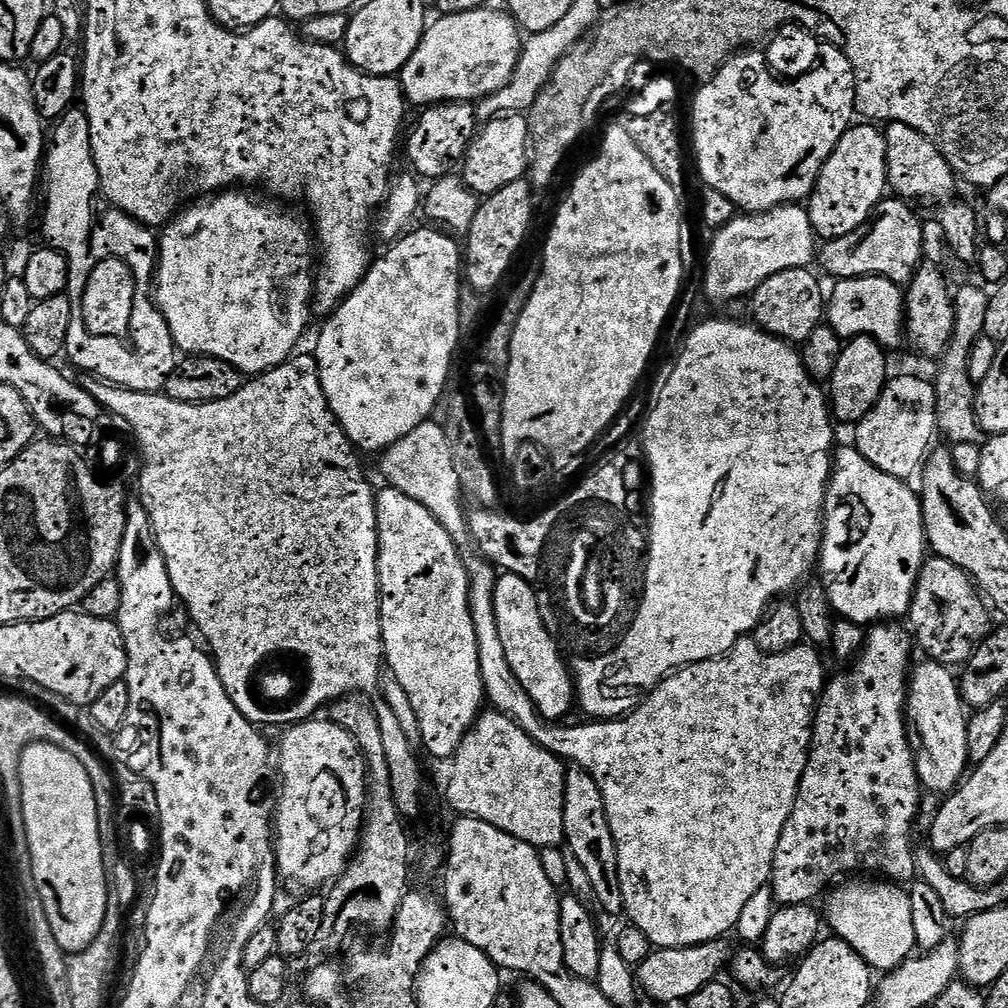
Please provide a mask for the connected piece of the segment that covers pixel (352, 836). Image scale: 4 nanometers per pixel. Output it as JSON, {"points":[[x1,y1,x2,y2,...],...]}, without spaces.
{"points":[[305,718,291,726,283,729,284,737,280,740,280,748,278,744,278,772,284,776,284,789,279,789,278,803,276,805,276,815,274,817,274,839,276,841,276,867,279,875,284,876,288,880,293,880,296,884,301,884,304,890,316,890,319,884,327,885,329,882,335,881,342,875,344,868,348,865,348,861,352,859,353,852,356,851,356,845,360,843,360,829,366,815,366,801,368,798,368,770,364,762,364,753,361,751,352,733,344,727,343,724,337,723,331,718]]}

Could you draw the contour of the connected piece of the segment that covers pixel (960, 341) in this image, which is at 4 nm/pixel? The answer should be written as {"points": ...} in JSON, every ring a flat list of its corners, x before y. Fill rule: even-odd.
{"points":[[970,282,961,283,964,285,961,286,960,293,957,291,954,296,954,302,955,302,955,306,956,306,955,334,952,336,951,343,948,344,947,352,945,352,942,357,942,363,944,363,944,372,945,372,944,380,946,383,948,383,948,393,946,393,946,394,943,393,943,396,942,396,942,428,943,428,943,431,945,428,946,431,953,432,954,435,960,436,960,437,956,437,956,438,959,438,961,441,972,442,977,439,976,435,978,435,978,434,981,435,982,429,978,423,978,417,976,414,976,409,974,407,974,401,976,400,977,393,978,393,978,384,977,384,977,381,973,379,973,372,971,371,971,358,972,358,972,352,975,350,976,343,980,341,981,336,985,335,984,327,986,326,986,314,987,314,987,310,988,310,988,302,990,299,990,292,989,292,989,289,986,290,984,288,979,288,979,286,976,284,966,284,966,283,970,283]]}

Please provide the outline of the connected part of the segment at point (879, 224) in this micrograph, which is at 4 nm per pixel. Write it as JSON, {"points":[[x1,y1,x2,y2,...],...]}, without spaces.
{"points":[[904,198,881,200,872,216,858,230,842,234,827,241,819,253,819,263,824,263,832,278,845,280,851,276,874,276,895,273,895,268,915,270,921,267,924,256,924,224,916,213,915,203]]}

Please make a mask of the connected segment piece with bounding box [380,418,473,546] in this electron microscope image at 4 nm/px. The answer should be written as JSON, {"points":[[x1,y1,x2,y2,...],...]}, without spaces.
{"points":[[432,418,424,420,422,422,422,426,418,426,414,430,410,430,410,434,406,434,406,438,402,438,398,442,394,442,393,444,391,444,389,448,383,449,382,457,384,456,384,461,381,462,380,468,382,471,384,471,385,478,388,479,385,481,387,481,387,483,391,485,391,487,397,488,398,490,402,490,402,492,410,498,414,498,418,502,422,502,422,504,426,506,426,508,430,510,440,522,442,522,442,526,446,526,446,530,448,531,450,536,454,538,454,542,457,546,465,546,464,544,467,544,468,546,471,545,473,541,468,529,469,513,466,511,466,509,464,510,464,499,466,499,466,493,464,490,464,485,460,482,460,469,456,463,456,450,454,447,454,440,453,437,450,435,449,429,447,432,447,430,444,429,442,425,435,424,434,421,435,419]]}

